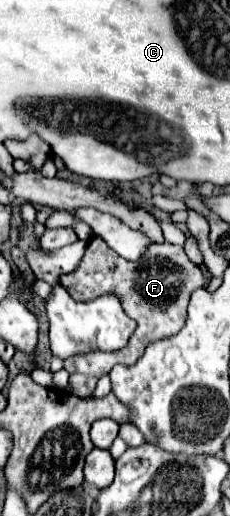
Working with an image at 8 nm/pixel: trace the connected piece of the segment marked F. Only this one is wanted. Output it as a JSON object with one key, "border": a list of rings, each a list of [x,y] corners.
{"border":[[[91,237],[81,265],[69,275],[63,275],[61,285],[69,291],[69,295],[75,301],[89,301],[99,295],[113,293],[121,299],[123,311],[137,323],[135,333],[131,335],[129,343],[123,349],[111,351],[111,353],[91,351],[87,355],[77,355],[65,361],[71,393],[83,399],[95,391],[97,381],[103,375],[107,375],[113,365],[117,363],[133,365],[143,355],[149,343],[167,339],[175,335],[177,331],[181,331],[181,327],[185,325],[189,295],[193,289],[199,289],[205,285],[205,277],[201,275],[199,267],[189,261],[189,257],[185,255],[185,249],[179,245],[153,243],[139,261],[127,261],[121,255],[117,255],[101,237]]]}

